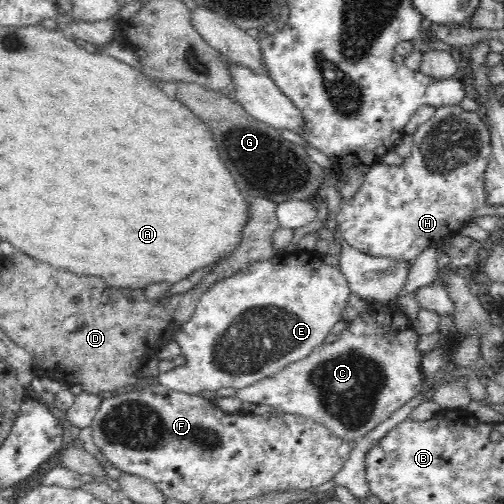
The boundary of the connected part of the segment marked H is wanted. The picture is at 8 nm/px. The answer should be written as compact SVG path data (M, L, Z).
M460 105L437 108L433 117L416 130L410 156L402 158L399 165L384 162L374 165L360 188L350 198L341 200L335 217L337 230L362 254L412 264L430 245L440 244L460 233L460 229L475 218L475 210L487 204L485 172L491 154L489 127L476 111L466 112Z

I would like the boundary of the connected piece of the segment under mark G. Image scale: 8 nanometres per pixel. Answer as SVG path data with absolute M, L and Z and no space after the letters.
M182 81L176 82L176 88L176 99L207 124L218 153L226 168L230 168L242 194L277 203L288 200L313 201L314 190L322 182L322 169L302 145L285 140L278 129L256 120L238 101L231 102L220 91Z

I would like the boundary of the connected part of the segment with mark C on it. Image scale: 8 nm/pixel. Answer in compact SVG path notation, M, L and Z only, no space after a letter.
M365 300L367 306L358 311L354 315L354 319L349 322L343 322L342 326L338 328L337 335L338 339L327 345L318 346L313 350L311 354L308 354L306 358L303 360L297 361L296 363L288 364L287 368L280 370L277 374L267 376L266 378L262 378L258 380L255 384L248 386L247 388L240 389L236 397L240 398L240 401L253 403L258 405L267 405L274 410L278 410L286 413L294 413L297 415L302 415L303 417L315 420L320 424L323 424L325 427L328 427L334 436L338 438L344 439L352 444L356 442L359 438L366 436L371 430L374 430L380 423L387 421L396 410L402 408L405 404L408 404L413 398L416 398L420 393L420 390L423 385L422 381L422 370L421 363L422 357L420 349L420 340L422 340L422 336L418 335L416 329L414 329L414 324L412 319L408 318L405 315L405 312L399 308L396 302L394 304L387 304L387 302L369 302L369 300Z

